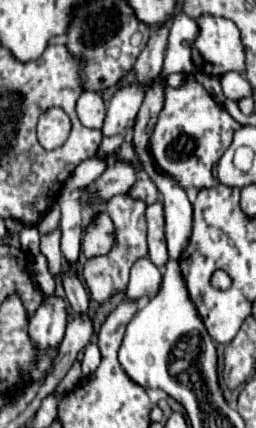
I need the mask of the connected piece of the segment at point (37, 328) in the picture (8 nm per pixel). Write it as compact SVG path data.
M58 295L44 297L42 305L36 309L36 313L30 317L30 329L32 341L40 347L56 347L62 337L68 323L68 303L66 299Z

